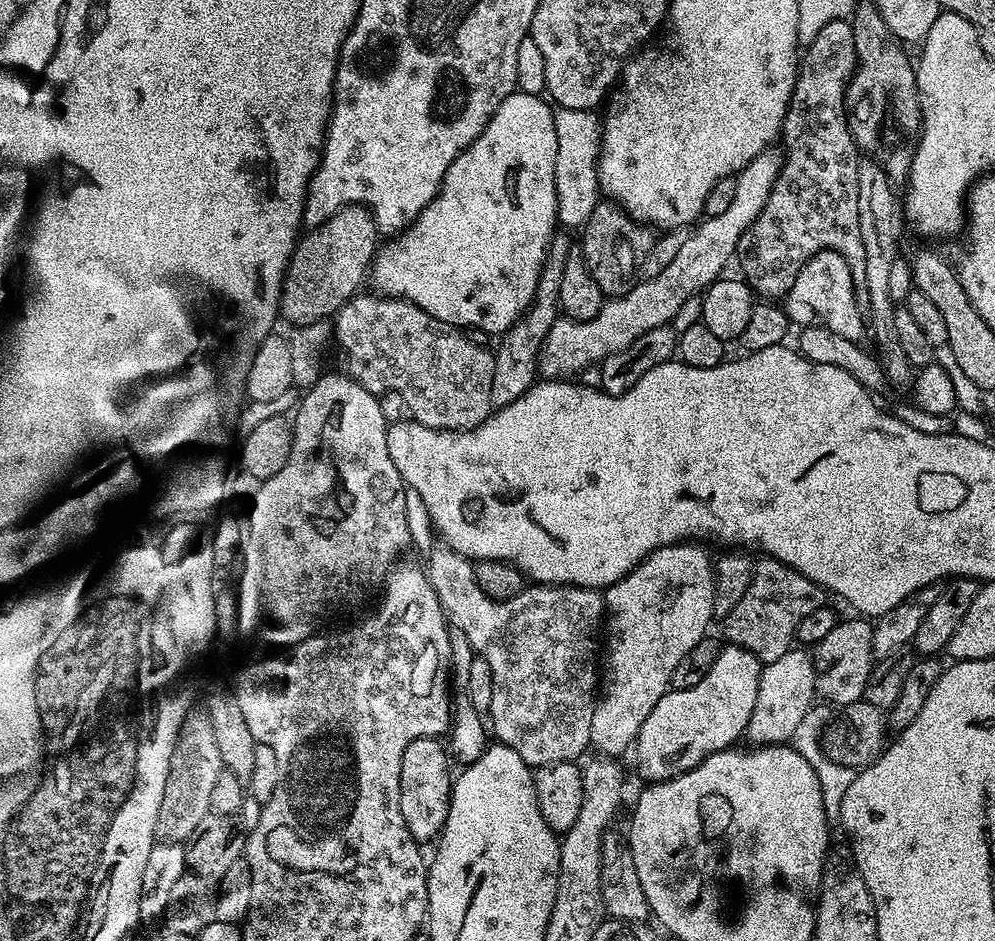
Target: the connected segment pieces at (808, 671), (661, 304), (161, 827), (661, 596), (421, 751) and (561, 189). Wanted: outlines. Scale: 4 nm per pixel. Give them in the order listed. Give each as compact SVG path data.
M791 648L786 654L761 667L757 701L750 716L746 736L753 745L789 743L795 727L802 722L816 696L816 671L811 653L804 648Z
M769 146L765 148L762 154L758 154L758 158L754 158L743 170L736 173L734 199L730 201L729 208L717 216L701 219L689 231L693 232L688 237L685 235L679 241L677 253L670 258L670 266L666 266L666 270L662 270L657 276L649 280L641 279L625 296L605 299L602 310L598 310L598 314L594 314L594 318L586 321L567 318L555 320L546 334L544 344L540 348L539 375L549 380L575 377L575 372L582 371L587 364L599 365L610 354L630 346L630 342L634 342L634 338L638 338L646 330L652 330L662 324L675 321L678 310L682 305L693 299L697 293L707 288L713 280L717 279L723 273L720 271L727 266L728 259L731 261L735 257L736 247L742 238L742 234L756 221L758 214L762 214L762 206L766 206L766 198L770 198L770 190L774 190L774 182L778 178L780 167L783 164L784 158L779 147Z
M189 715L180 728L174 754L170 758L170 774L166 774L166 790L158 810L156 835L164 842L184 842L194 834L198 822L210 811L210 790L222 771L220 747L216 741L216 726L204 716Z
M681 542L678 544L667 544L664 548L654 550L648 557L628 573L624 579L614 582L608 588L603 589L604 607L608 613L606 616L606 652L608 648L608 657L602 660L602 687L598 692L596 701L596 709L594 710L594 718L590 722L590 738L592 739L591 747L597 748L597 753L613 758L623 757L623 752L633 747L638 738L638 734L642 730L642 722L646 722L650 710L654 710L654 706L658 706L658 702L670 690L672 675L674 674L674 666L678 666L678 662L682 662L682 657L692 649L698 646L698 642L709 635L710 628L708 623L714 620L714 592L715 592L715 574L713 572L714 560L708 557L708 552L703 548L700 542Z
M419 736L410 746L406 746L406 754L402 754L402 774L400 775L400 805L402 818L406 818L406 826L410 834L418 842L435 841L446 822L448 807L452 801L453 773L448 773L450 752L435 736Z
M557 107L554 111L554 134L558 134L558 154L554 162L556 218L563 227L565 224L568 228L580 230L597 206L598 196L594 185L600 130L601 125L595 111L583 112L562 107Z

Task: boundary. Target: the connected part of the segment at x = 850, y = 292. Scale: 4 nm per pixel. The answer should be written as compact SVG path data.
M832 249L818 251L811 256L799 270L790 289L785 294L782 307L789 321L805 328L810 325L822 325L834 334L841 335L856 343L863 343L867 337L868 326L854 290L855 275L850 270L844 255Z

